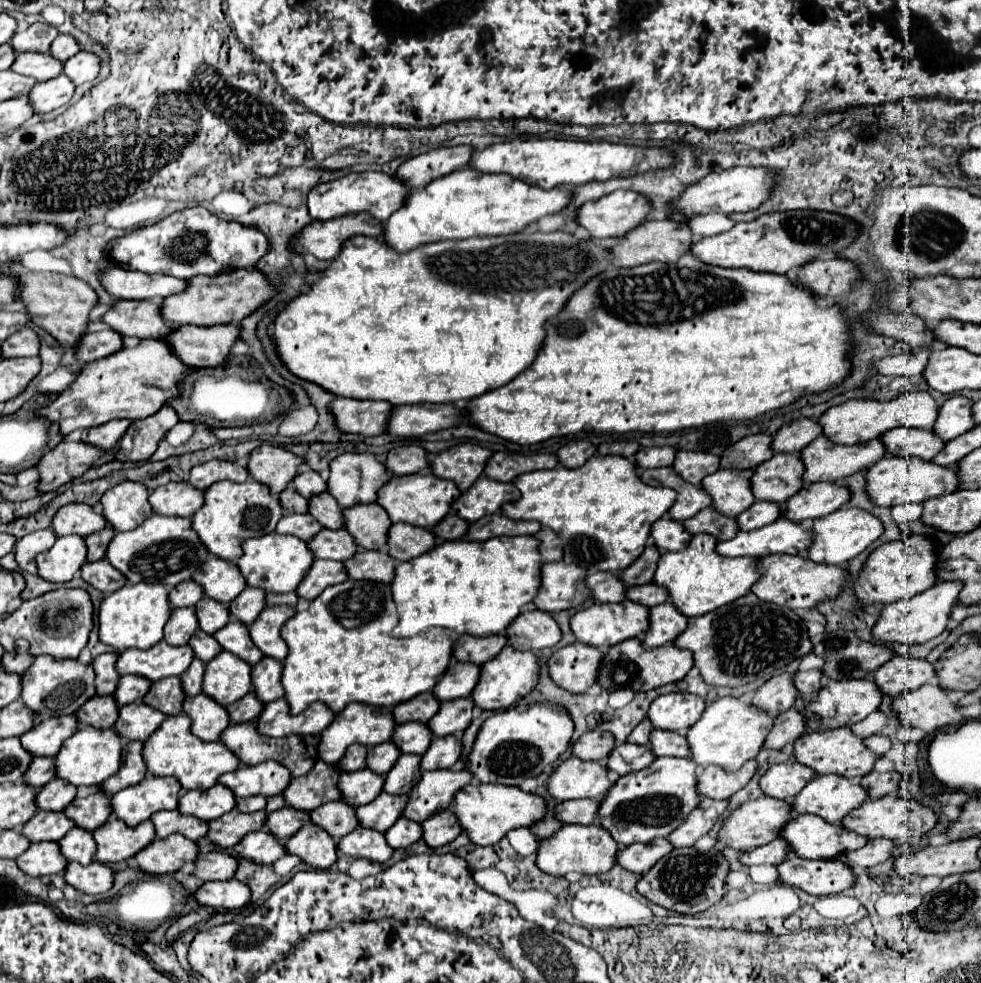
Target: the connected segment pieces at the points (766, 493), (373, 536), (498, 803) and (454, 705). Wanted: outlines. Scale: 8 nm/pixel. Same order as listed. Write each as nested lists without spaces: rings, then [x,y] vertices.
[[[775,453],[753,473],[753,495],[759,501],[785,503],[803,487],[803,461],[797,453]]]
[[[357,505],[343,509],[345,529],[353,535],[361,549],[387,549],[387,535],[393,521],[381,505]]]
[[[467,785],[455,795],[453,811],[461,819],[461,829],[477,845],[497,845],[511,829],[531,827],[547,813],[547,801],[535,793],[507,785]]]
[[[453,699],[441,703],[441,711],[427,723],[435,737],[445,735],[461,735],[471,723],[471,711],[475,703],[473,699]]]

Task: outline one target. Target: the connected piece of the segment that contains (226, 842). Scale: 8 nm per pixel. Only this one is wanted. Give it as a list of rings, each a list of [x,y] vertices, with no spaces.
[[[237,809],[229,811],[229,815],[221,815],[221,819],[209,821],[209,833],[207,837],[221,847],[233,847],[237,845],[245,835],[259,831],[267,823],[267,811],[257,813],[241,813]]]

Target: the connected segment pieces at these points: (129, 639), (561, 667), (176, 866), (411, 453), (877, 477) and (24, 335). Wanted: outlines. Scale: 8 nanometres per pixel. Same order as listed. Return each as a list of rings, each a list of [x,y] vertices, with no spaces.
[[[137,583],[125,585],[115,593],[109,593],[99,609],[99,639],[105,645],[115,647],[119,653],[137,647],[149,649],[163,641],[163,629],[171,615],[171,603],[165,587],[161,583]]]
[[[573,643],[553,653],[549,659],[549,673],[559,687],[571,693],[585,693],[597,683],[605,653],[585,643]]]
[[[169,835],[165,839],[155,839],[139,855],[135,855],[137,867],[153,873],[165,875],[179,871],[185,863],[195,863],[199,857],[199,847],[195,841],[185,839],[185,835]]]
[[[403,445],[403,447],[391,449],[387,453],[385,465],[389,473],[395,473],[395,475],[413,475],[419,471],[427,471],[431,467],[427,451],[419,445]]]
[[[885,455],[885,459],[877,461],[867,471],[867,493],[873,503],[879,507],[893,507],[901,503],[923,503],[931,497],[939,497],[945,493],[953,493],[959,489],[961,479],[955,467],[941,467],[933,461],[923,461],[919,457],[907,459],[907,457],[891,457]]]
[[[21,329],[1,341],[3,359],[11,357],[35,357],[39,353],[39,337],[33,329]]]

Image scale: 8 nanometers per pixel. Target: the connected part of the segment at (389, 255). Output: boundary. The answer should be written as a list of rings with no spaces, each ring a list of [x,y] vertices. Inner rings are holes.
[[[533,233],[533,235],[501,235],[501,237],[481,237],[481,239],[463,239],[463,241],[441,241],[429,243],[423,247],[415,247],[407,253],[395,253],[385,247],[381,239],[355,235],[343,243],[341,253],[329,261],[327,269],[321,271],[321,277],[309,287],[309,293],[301,293],[289,301],[289,305],[277,313],[275,317],[275,347],[283,365],[299,379],[311,381],[335,397],[351,397],[351,399],[375,399],[387,401],[393,405],[415,405],[415,403],[465,403],[473,397],[479,397],[487,391],[507,385],[521,371],[525,371],[535,353],[539,351],[545,329],[543,323],[561,311],[563,303],[593,275],[605,271],[609,267],[611,253],[605,247],[597,247],[593,243],[581,243],[569,233]]]

